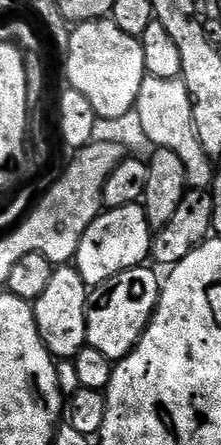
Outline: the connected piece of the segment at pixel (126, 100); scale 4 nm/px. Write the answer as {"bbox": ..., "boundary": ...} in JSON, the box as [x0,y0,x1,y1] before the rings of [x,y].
{"bbox":[63,17,146,119],"boundary":[[[112,17],[97,18],[93,22],[82,22],[72,27],[70,36],[70,48],[63,54],[65,62],[65,78],[68,85],[75,92],[83,92],[91,108],[95,108],[98,119],[125,118],[134,113],[139,96],[139,88],[143,88],[143,80],[146,78],[145,61],[143,60],[143,48],[139,38],[127,36],[114,24]]]}

